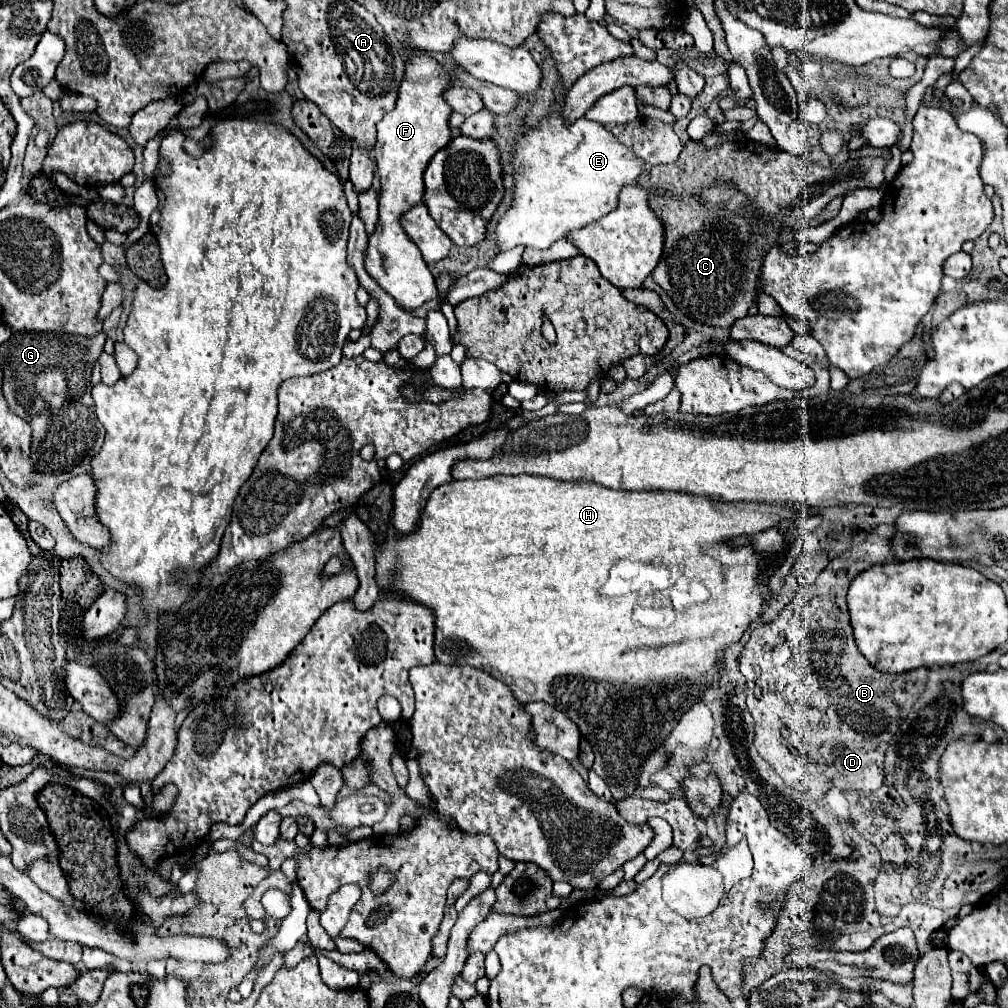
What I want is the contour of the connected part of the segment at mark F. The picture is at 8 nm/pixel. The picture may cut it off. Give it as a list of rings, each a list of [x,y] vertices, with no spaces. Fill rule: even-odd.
[[[410,47],[406,51],[408,61],[396,105],[376,125],[378,139],[374,145],[374,155],[376,175],[380,179],[380,221],[376,231],[368,237],[366,267],[378,285],[382,285],[382,289],[390,293],[398,305],[404,305],[406,309],[418,309],[424,305],[424,301],[438,297],[438,289],[436,279],[422,259],[422,253],[412,241],[408,241],[408,235],[400,225],[400,215],[414,203],[422,201],[424,169],[434,153],[446,147],[452,139],[448,127],[452,107],[444,99],[444,93],[450,89],[450,73],[426,51]]]

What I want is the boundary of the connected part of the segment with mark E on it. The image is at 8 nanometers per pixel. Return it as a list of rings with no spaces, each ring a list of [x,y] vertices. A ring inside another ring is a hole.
[[[558,113],[544,119],[538,129],[522,125],[512,165],[516,193],[510,211],[496,227],[500,251],[516,245],[548,249],[554,241],[614,211],[620,189],[638,185],[644,173],[644,161],[604,125],[586,117],[566,125]]]

